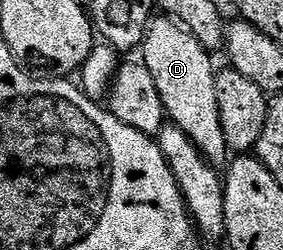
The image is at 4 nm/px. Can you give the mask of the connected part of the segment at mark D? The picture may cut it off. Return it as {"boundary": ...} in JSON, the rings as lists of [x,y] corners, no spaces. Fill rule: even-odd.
{"boundary":[[[168,16],[158,17],[151,21],[146,30],[146,39],[140,45],[140,59],[148,66],[148,70],[152,70],[152,79],[156,81],[156,90],[160,90],[160,98],[162,105],[166,108],[169,123],[184,130],[184,134],[192,138],[192,142],[211,164],[225,165],[228,160],[228,149],[224,130],[220,126],[220,106],[216,102],[216,65],[214,66],[210,61],[213,60],[211,53],[206,51],[206,48],[191,34],[189,29],[180,25],[175,19]]]}

